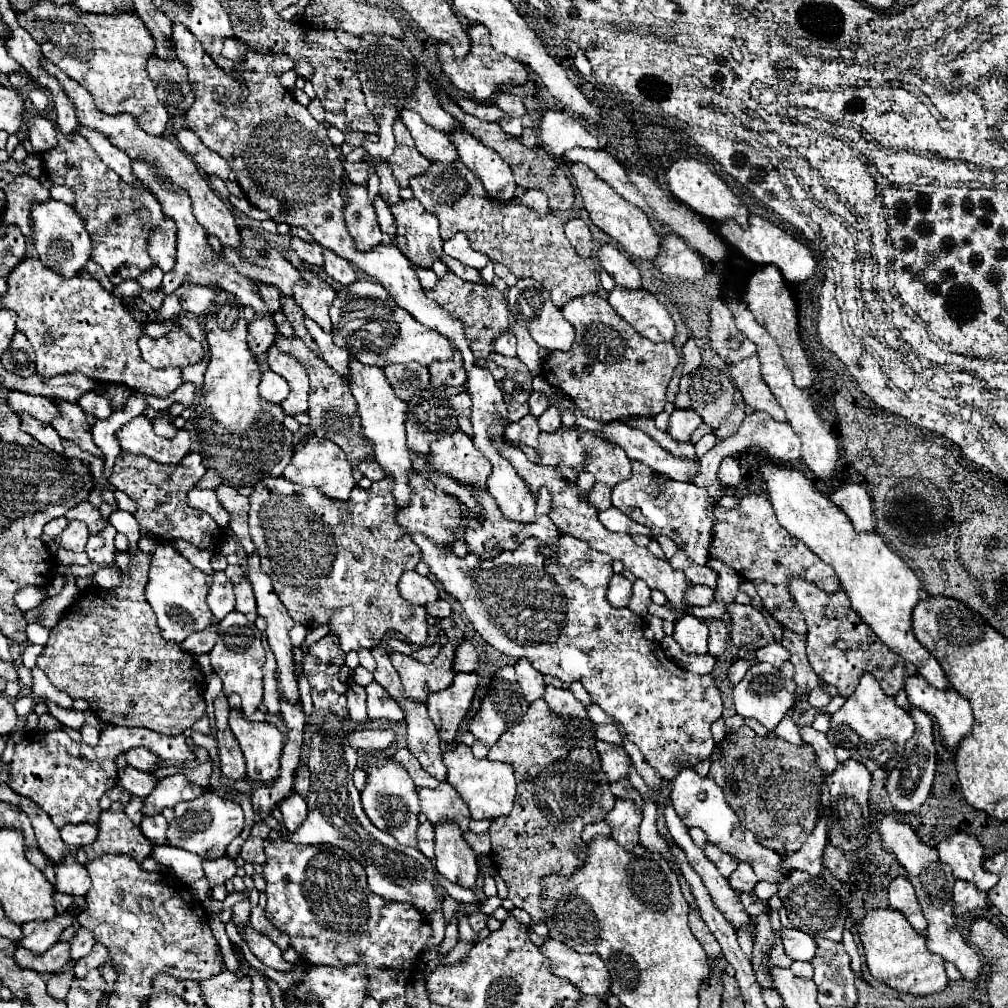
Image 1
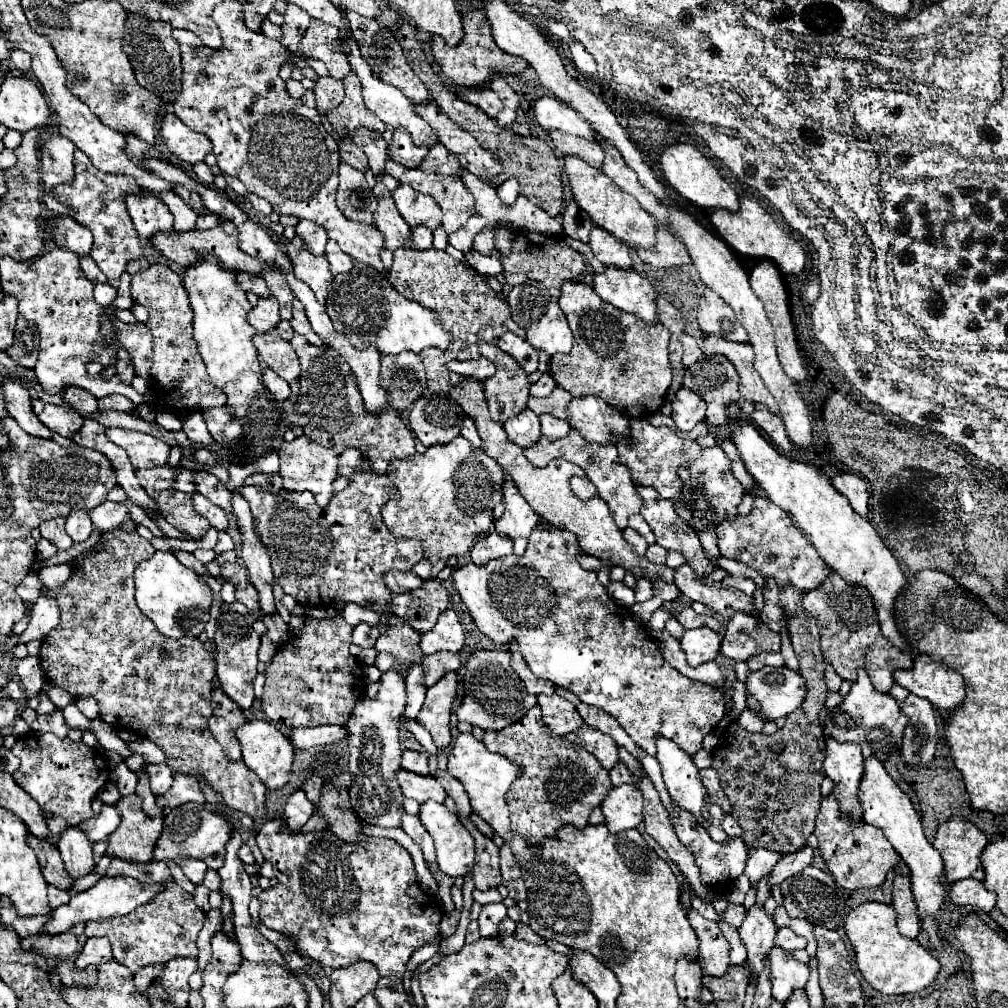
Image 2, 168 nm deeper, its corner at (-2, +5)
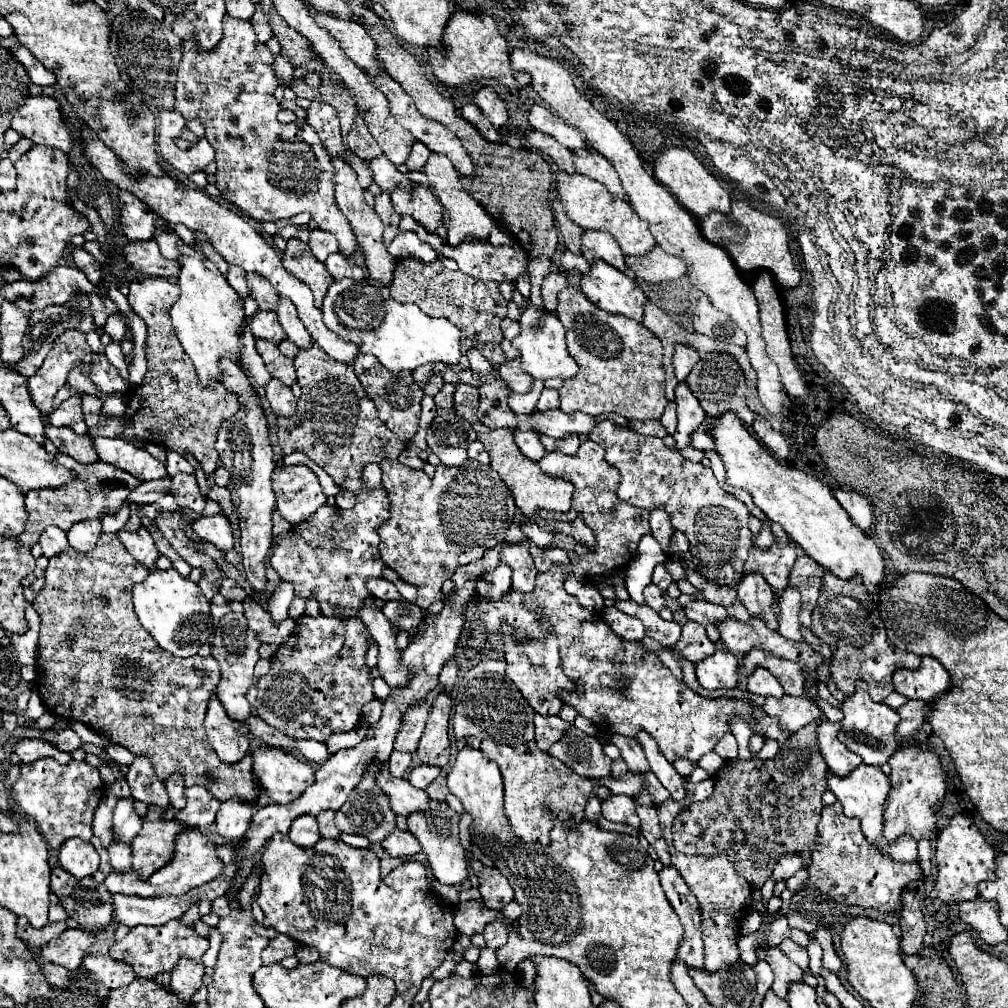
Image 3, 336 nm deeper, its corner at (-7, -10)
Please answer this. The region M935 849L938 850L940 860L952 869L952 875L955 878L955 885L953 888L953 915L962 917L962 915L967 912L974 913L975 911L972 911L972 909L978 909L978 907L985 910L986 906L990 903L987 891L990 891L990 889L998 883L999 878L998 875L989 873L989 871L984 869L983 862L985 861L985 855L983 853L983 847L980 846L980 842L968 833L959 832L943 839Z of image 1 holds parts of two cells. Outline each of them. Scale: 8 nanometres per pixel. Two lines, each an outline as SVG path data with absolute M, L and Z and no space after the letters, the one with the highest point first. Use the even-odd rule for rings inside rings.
M964 832L955 833L943 839L935 849L940 860L952 869L955 880L972 882L982 892L990 891L998 883L998 875L984 869L983 847L974 836Z
M955 880L953 888L953 915L961 916L965 913L974 913L972 909L986 909L989 904L987 892L977 889L974 883Z

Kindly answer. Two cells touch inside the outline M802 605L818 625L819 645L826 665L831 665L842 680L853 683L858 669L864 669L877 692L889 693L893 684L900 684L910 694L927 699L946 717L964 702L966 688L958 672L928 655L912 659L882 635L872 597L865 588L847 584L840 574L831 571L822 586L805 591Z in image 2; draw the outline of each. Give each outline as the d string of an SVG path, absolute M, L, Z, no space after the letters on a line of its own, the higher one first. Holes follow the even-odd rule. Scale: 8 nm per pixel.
M831 571L822 586L805 591L802 605L818 625L819 645L826 665L831 665L842 680L853 683L858 669L864 669L877 692L889 693L895 684L894 671L912 668L912 657L882 635L872 597L865 588L847 584L840 574Z
M921 654L913 659L912 668L895 670L893 676L895 683L906 688L910 694L927 699L946 717L966 697L962 676L928 655Z

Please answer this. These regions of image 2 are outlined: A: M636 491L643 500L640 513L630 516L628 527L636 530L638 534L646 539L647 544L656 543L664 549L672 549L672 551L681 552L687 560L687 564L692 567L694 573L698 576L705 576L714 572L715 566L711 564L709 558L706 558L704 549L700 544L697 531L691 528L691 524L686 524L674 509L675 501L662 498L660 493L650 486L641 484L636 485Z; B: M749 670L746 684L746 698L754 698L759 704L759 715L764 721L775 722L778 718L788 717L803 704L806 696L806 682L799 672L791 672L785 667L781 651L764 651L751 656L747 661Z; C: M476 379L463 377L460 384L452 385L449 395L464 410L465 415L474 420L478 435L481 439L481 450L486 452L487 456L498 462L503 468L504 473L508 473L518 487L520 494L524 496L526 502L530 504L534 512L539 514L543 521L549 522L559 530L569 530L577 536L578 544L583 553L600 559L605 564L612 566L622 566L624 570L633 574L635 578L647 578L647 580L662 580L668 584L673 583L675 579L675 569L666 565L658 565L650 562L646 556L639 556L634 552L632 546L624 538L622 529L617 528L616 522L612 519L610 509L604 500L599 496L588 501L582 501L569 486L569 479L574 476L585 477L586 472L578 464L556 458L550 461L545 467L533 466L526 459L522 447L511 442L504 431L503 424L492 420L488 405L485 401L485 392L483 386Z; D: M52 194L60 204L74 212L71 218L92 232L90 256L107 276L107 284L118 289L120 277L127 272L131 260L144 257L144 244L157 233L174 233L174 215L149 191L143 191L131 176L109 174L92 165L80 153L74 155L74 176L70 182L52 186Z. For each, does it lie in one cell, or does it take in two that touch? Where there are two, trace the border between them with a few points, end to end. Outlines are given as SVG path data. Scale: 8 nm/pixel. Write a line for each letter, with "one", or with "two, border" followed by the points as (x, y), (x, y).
A: two, border (640, 513), (651, 529), (655, 542)
B: two, border (784, 666), (764, 665), (751, 671)
C: one
D: two, border (143, 191), (139, 193), (130, 192), (125, 198), (125, 203), (135, 232), (144, 243)

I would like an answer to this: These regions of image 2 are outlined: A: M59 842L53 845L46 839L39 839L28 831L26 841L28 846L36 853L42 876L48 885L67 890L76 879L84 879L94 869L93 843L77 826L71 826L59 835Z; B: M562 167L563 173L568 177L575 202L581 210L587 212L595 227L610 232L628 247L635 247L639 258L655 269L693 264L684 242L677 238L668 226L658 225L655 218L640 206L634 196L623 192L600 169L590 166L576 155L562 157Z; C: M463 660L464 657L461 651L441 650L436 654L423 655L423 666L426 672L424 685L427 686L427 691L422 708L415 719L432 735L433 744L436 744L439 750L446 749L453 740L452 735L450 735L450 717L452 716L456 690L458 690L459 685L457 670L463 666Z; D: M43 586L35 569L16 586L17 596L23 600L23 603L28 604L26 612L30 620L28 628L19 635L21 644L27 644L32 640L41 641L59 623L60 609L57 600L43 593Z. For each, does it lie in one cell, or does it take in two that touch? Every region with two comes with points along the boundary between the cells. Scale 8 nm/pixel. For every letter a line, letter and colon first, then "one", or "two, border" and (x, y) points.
A: two, border (57, 845), (56, 847), (65, 871), (73, 880)
B: two, border (658, 225), (656, 227), (656, 242), (651, 247), (635, 247)
C: two, border (456, 671), (448, 671), (427, 687)
D: two, border (42, 592), (34, 602), (27, 612)

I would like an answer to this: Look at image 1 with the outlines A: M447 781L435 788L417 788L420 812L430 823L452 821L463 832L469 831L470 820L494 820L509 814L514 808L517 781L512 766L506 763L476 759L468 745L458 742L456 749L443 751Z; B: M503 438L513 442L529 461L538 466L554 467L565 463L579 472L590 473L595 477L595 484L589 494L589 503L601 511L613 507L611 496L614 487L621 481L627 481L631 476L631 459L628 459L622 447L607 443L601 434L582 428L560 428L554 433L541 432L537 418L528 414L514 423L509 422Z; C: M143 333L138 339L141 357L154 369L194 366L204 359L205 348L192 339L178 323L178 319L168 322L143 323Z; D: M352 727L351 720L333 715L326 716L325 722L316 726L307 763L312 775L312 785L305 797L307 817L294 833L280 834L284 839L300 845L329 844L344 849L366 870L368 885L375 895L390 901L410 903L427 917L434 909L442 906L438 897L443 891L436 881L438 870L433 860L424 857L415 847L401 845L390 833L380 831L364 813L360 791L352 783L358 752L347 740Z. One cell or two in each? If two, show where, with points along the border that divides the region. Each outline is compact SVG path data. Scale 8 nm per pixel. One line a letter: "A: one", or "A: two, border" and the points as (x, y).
A: two, border (447, 781), (459, 794), (471, 818)
B: two, border (540, 431), (537, 444), (533, 447), (519, 441), (514, 443)
C: two, border (177, 322), (168, 332), (158, 338), (145, 335)
D: one

